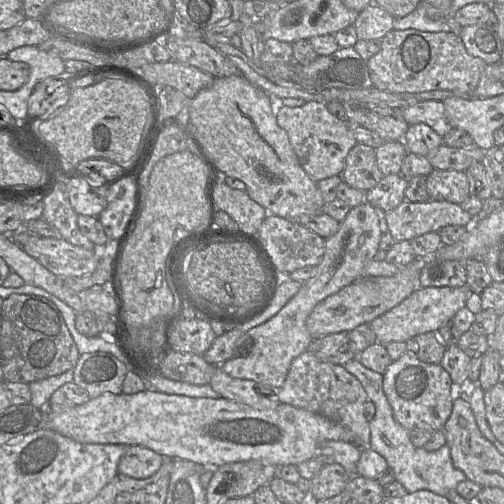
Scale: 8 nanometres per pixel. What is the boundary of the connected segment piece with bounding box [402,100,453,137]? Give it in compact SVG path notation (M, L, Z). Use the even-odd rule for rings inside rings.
M427 100L402 110L404 120L409 124L425 123L444 137L451 128L445 115L443 101Z

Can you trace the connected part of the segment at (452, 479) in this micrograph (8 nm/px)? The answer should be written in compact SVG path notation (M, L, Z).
M358 358L346 362L345 369L354 375L365 389L368 399L376 408L375 416L370 421L370 448L383 456L388 467L393 471L395 479L400 482L409 493L419 490L429 490L446 497L451 490L467 477L461 470L454 467L450 448L447 444L436 451L429 452L423 447L415 447L410 440L410 431L400 425L394 418L392 407L384 393L383 374L365 367Z

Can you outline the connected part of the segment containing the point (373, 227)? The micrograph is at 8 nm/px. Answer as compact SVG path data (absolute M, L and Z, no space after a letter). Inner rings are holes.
M368 201L353 207L340 223L339 230L326 239L326 249L316 266L315 275L302 283L300 290L275 316L244 333L236 342L236 355L220 365L222 370L235 378L253 380L273 388L281 387L292 361L308 350L313 342L306 321L314 307L358 280L363 268L374 259L382 235L380 220L383 213Z

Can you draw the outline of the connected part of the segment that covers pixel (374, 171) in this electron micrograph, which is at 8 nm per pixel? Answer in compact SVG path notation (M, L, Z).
M357 143L346 156L342 180L352 188L367 192L376 186L382 177L375 149Z

